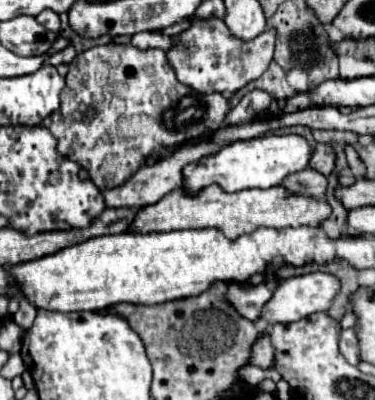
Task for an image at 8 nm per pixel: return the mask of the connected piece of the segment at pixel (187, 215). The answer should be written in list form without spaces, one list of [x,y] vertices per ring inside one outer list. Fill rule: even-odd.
[[[208,186],[196,196],[184,196],[180,188],[168,192],[160,202],[144,206],[140,216],[136,216],[136,228],[132,232],[168,232],[184,228],[220,228],[228,238],[248,234],[260,226],[268,228],[300,228],[300,226],[318,226],[324,218],[330,216],[330,206],[310,196],[292,194],[282,186],[272,186],[268,190],[242,190],[228,194],[222,188]]]

